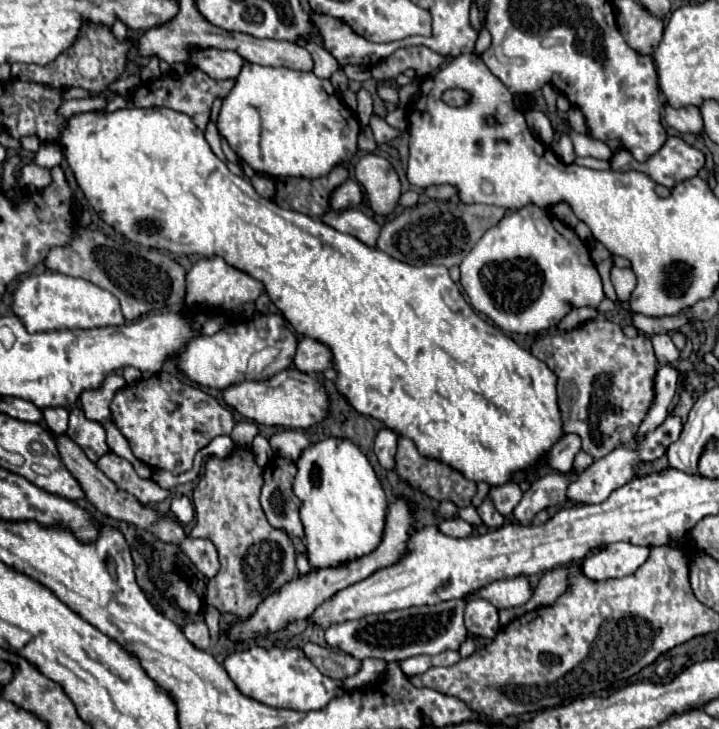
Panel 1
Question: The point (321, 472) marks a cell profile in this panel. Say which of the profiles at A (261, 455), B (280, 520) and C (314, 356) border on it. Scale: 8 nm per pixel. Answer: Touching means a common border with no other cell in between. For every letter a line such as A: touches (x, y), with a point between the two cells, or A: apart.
A: apart
B: touches (299, 500)
C: apart

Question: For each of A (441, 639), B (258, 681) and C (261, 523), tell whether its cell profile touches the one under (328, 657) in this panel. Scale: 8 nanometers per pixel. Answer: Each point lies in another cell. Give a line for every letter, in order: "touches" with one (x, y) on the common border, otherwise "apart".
A: touches (344, 653)
B: touches (317, 667)
C: apart

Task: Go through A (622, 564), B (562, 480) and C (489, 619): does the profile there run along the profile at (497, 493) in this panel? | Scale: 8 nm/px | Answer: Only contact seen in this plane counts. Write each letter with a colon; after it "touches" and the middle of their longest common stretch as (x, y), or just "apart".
A: apart
B: touches (518, 503)
C: apart

